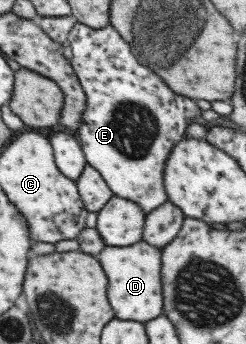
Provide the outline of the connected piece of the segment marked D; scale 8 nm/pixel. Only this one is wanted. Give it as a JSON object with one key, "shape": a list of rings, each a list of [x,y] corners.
{"shape":[[[145,241],[127,246],[104,246],[95,259],[102,265],[108,287],[106,297],[114,311],[116,319],[124,321],[137,321],[144,324],[163,313],[162,309],[162,284],[160,281],[160,251],[148,245]]]}

